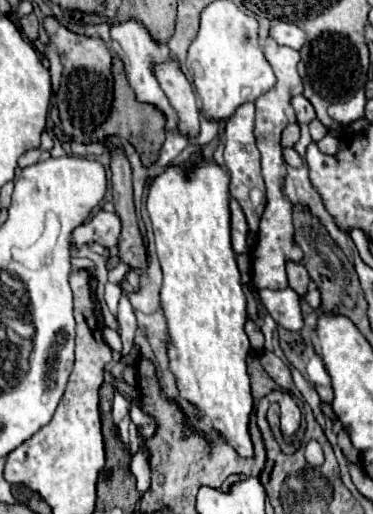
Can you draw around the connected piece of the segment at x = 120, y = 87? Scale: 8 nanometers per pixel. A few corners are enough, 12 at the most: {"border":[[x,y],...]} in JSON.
{"border":[[114,55],[114,105],[100,137],[130,139],[144,165],[156,161],[166,115],[140,103]]}

